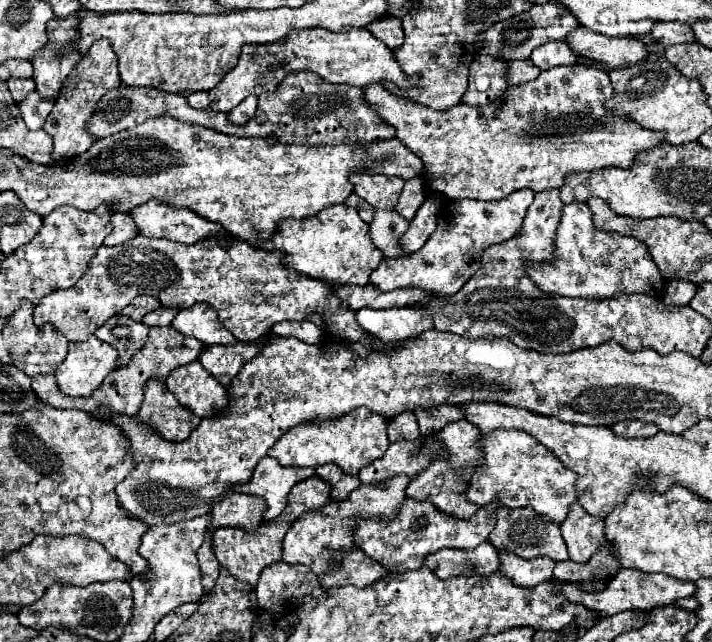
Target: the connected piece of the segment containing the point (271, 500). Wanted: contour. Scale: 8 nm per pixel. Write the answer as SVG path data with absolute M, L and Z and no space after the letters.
M264 457L256 465L252 479L246 485L238 485L236 491L262 497L268 505L264 519L270 521L284 511L290 489L312 475L314 475L314 469L310 467L282 467L276 459Z

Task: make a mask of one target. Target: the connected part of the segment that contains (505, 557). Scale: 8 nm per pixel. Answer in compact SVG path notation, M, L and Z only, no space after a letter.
M500 551L500 573L510 577L518 587L536 587L538 583L544 583L552 579L554 561L548 557L536 557L536 559L522 559L514 553Z

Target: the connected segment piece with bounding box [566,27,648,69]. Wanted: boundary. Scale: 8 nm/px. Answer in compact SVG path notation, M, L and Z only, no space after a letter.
M576 27L566 37L566 43L576 55L604 63L610 69L642 63L648 55L644 41L640 41L638 37L636 39L608 39L584 27Z

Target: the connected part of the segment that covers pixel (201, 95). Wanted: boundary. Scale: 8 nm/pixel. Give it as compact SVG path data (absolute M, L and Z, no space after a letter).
M198 91L198 93L188 95L188 103L190 103L194 109L206 109L208 103L210 103L210 99L208 99L208 93Z

